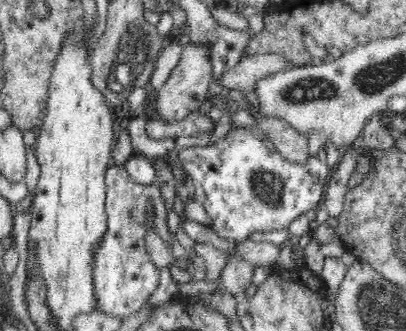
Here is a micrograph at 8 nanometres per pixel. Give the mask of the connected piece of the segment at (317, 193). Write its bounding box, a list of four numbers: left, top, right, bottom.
[179,127,329,242]

